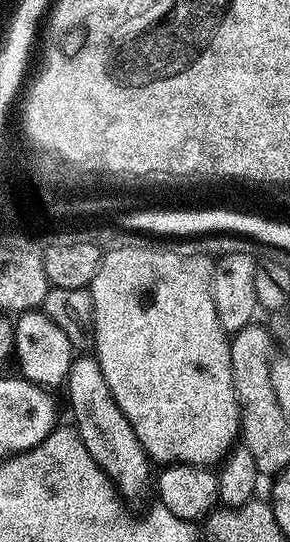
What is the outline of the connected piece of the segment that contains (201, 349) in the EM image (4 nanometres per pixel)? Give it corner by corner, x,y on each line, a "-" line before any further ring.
160,242
125,243
114,251
106,250
101,257
101,264
95,273
91,290
93,292
93,333
91,343
97,346
95,358
103,369
103,377
119,405
123,409
123,417
131,421
131,429
135,429
135,437
139,437
139,445
143,445
145,454
154,464
185,464
201,468
212,468
220,464
225,456
233,450
239,439
241,430
241,406
235,397
235,385
231,381
231,349
230,336
219,325
219,317
215,313
215,303
211,297
211,277
214,260
205,255
188,255
185,251
176,251
173,247
160,247

